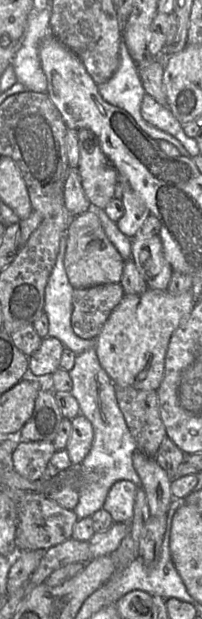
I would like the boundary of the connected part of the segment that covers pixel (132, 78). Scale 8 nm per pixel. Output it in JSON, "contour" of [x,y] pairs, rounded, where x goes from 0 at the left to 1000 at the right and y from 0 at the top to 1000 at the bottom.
{"contour":[[[614,63],[594,69],[594,100],[574,116],[530,132],[485,137],[485,144],[525,165],[629,179],[738,220],[787,212],[698,186],[698,166],[723,149]]]}

